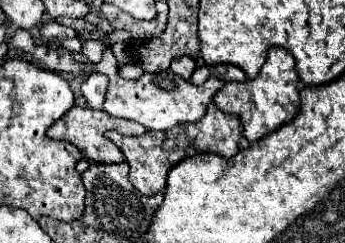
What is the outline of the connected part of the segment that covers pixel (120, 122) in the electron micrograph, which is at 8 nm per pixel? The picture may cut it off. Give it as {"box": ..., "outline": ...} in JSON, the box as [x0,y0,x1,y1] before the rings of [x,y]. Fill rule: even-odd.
{"box":[47,107,147,163],"outline":[[[73,107],[71,111],[67,111],[59,121],[55,121],[47,129],[47,137],[73,143],[77,149],[83,151],[83,155],[89,161],[95,161],[95,163],[121,163],[123,155],[121,155],[119,147],[111,139],[105,137],[105,131],[109,131],[109,129],[117,129],[121,135],[143,135],[147,131],[139,123],[129,121],[129,119],[111,117],[107,111],[97,111],[97,109],[89,109],[89,107]]]}

